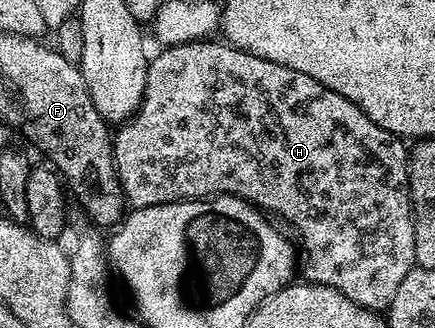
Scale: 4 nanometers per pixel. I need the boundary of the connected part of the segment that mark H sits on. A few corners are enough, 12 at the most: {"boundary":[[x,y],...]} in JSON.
{"boundary":[[207,38],[113,133],[131,209],[239,196],[300,276],[389,309],[403,137]]}

